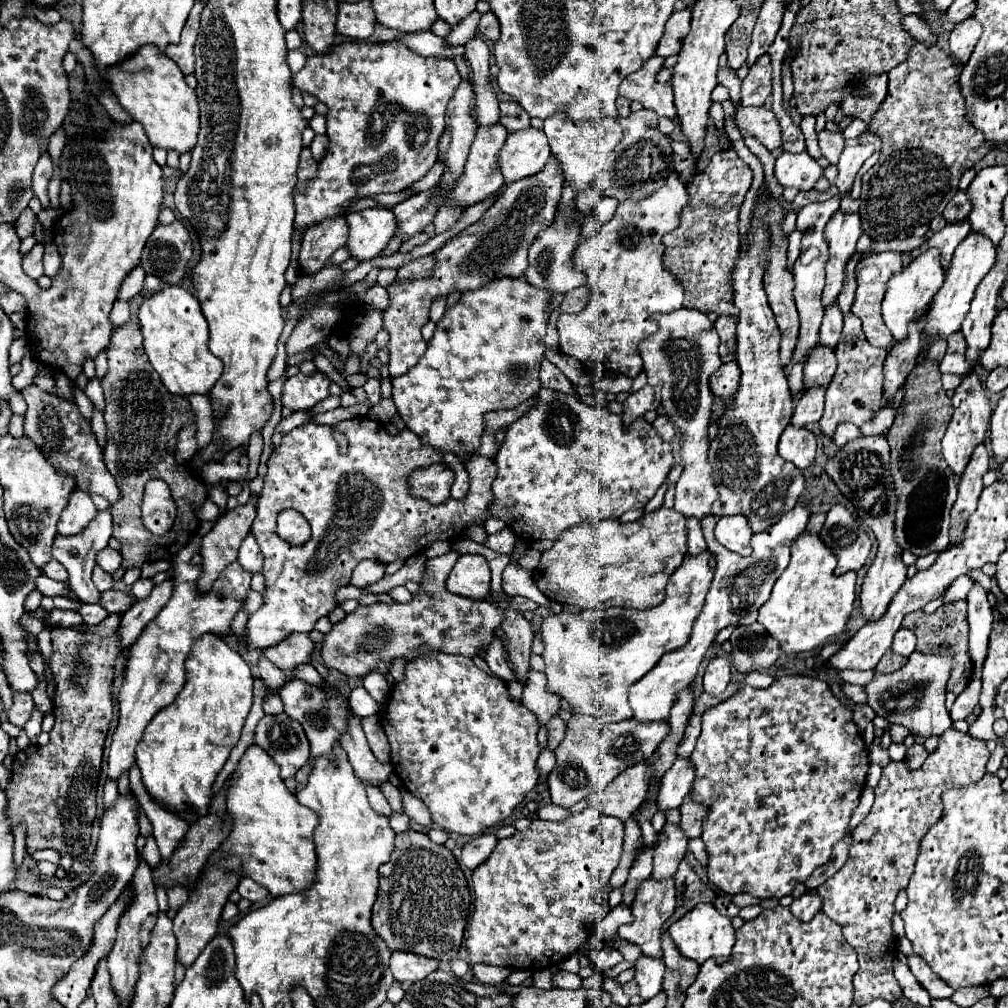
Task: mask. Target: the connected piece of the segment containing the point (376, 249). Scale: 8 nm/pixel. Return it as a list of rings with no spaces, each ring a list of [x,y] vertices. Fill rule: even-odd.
[[[367,208],[361,212],[347,214],[349,240],[347,248],[351,256],[359,260],[371,260],[381,254],[387,242],[397,230],[395,216],[389,208]]]

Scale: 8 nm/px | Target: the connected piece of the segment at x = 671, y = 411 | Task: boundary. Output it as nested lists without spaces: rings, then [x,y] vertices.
[[[681,308],[669,314],[657,314],[653,320],[659,324],[659,330],[641,342],[639,354],[643,358],[643,372],[649,382],[663,384],[661,406],[667,412],[667,418],[681,432],[681,462],[683,472],[675,484],[675,510],[683,516],[703,518],[711,512],[711,504],[717,500],[717,488],[711,478],[711,466],[707,460],[707,426],[711,412],[711,392],[709,376],[721,366],[719,360],[719,336],[703,312]]]

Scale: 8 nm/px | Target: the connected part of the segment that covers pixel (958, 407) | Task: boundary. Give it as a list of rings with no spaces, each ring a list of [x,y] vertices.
[[[969,372],[967,376],[963,376],[961,384],[955,388],[955,394],[951,398],[953,402],[953,416],[951,422],[947,426],[947,432],[943,436],[943,458],[947,460],[947,464],[951,466],[951,470],[955,472],[955,476],[961,476],[963,468],[967,466],[973,450],[977,448],[977,444],[985,442],[985,434],[989,428],[989,416],[991,416],[991,406],[989,406],[989,398],[985,396],[983,384],[979,380],[979,376],[975,372]]]

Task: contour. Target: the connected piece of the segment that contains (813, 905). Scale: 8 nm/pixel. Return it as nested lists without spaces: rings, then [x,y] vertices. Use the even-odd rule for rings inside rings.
[[[815,892],[803,894],[801,898],[797,898],[797,900],[791,904],[791,912],[793,912],[799,920],[809,922],[817,912],[821,912],[821,896],[815,894]]]

